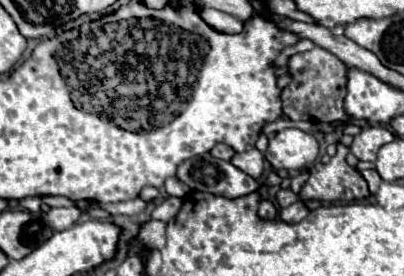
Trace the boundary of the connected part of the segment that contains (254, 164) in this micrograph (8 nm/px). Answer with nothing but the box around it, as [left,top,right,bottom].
[232,150,264,178]

